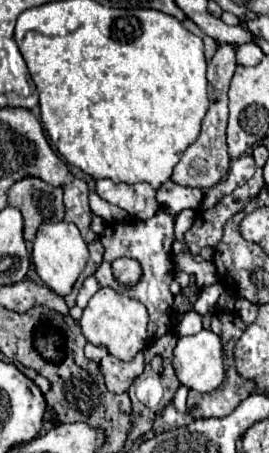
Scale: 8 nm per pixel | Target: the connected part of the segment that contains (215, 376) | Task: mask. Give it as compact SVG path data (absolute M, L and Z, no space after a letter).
M212 330L194 336L180 336L174 348L172 366L180 384L198 392L212 392L224 380L222 344Z

